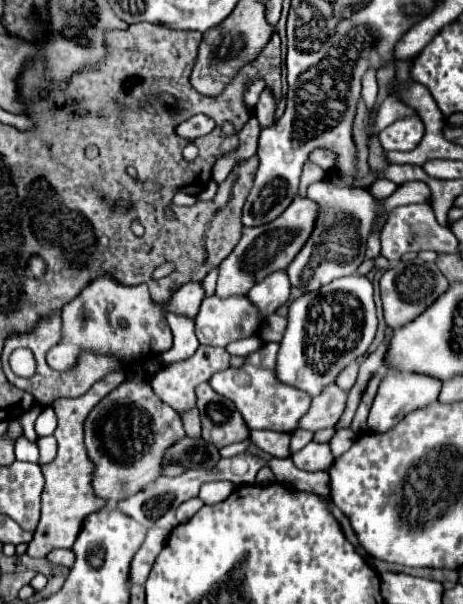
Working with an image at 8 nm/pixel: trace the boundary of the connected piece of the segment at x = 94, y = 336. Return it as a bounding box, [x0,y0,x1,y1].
[46,276,202,370]

